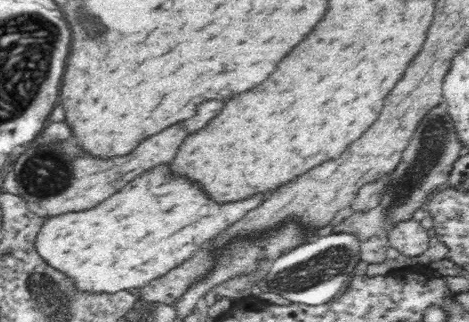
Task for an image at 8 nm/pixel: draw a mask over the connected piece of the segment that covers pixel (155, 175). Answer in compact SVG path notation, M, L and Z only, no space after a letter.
M156 166L94 208L46 217L35 247L47 264L74 281L78 291L92 295L137 292L188 261L204 242L244 218L264 198L216 204L192 182L172 178L168 166Z

